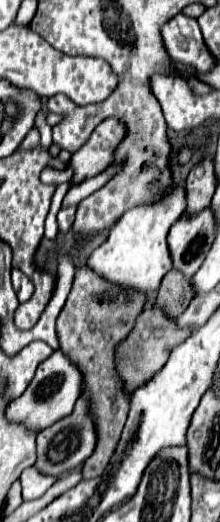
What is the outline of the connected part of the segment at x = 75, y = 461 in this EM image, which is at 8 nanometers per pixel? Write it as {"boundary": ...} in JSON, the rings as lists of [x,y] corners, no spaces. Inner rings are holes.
{"boundary":[[[82,395],[76,405],[74,405],[74,411],[56,421],[54,425],[42,429],[36,437],[36,463],[34,467],[38,471],[42,471],[44,475],[54,475],[54,477],[60,477],[60,475],[66,475],[68,471],[80,467],[88,457],[90,453],[94,451],[96,447],[96,431],[94,431],[94,425],[88,417],[88,401],[86,397]]]}

